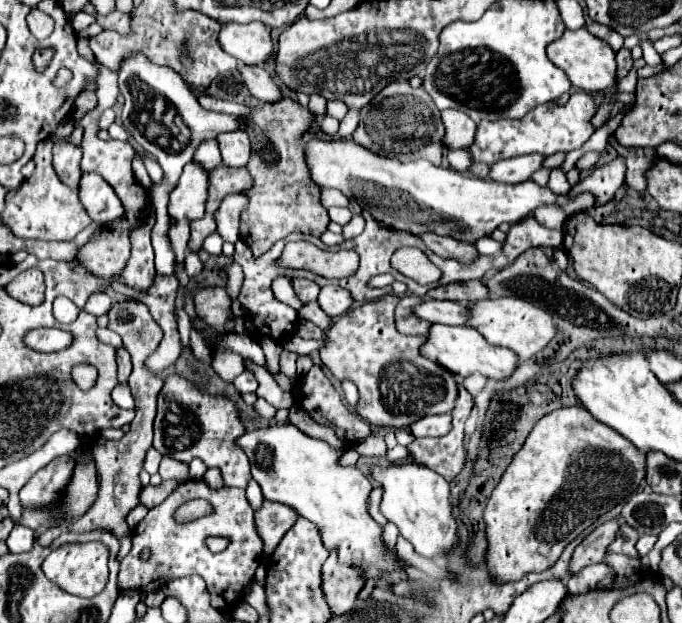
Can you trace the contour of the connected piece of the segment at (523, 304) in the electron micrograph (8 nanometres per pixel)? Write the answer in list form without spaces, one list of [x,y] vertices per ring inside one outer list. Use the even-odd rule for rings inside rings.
[[[487,298],[471,304],[471,322],[467,322],[467,326],[479,328],[479,332],[483,332],[491,344],[511,348],[519,354],[521,360],[527,360],[541,352],[557,334],[557,326],[551,322],[549,312],[519,298]]]

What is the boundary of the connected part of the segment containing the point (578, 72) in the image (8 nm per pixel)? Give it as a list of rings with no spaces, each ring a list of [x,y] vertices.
[[[579,28],[575,32],[565,30],[565,34],[559,40],[555,40],[547,46],[547,56],[555,66],[565,70],[565,74],[569,76],[573,86],[581,88],[587,94],[605,92],[617,84],[617,62],[615,62],[613,48],[607,42],[595,38],[585,28]]]

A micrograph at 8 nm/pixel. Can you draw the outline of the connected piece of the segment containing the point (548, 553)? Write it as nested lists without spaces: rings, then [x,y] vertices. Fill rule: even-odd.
[[[569,406],[545,414],[523,448],[515,454],[511,466],[503,474],[485,508],[487,524],[487,568],[497,584],[521,580],[529,572],[545,572],[561,556],[563,548],[589,528],[599,516],[619,502],[625,502],[641,484],[647,472],[645,454],[627,442],[619,432],[595,420],[583,406]]]

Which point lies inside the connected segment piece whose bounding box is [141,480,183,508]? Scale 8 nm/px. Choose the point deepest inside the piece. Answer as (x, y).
(152, 495)

